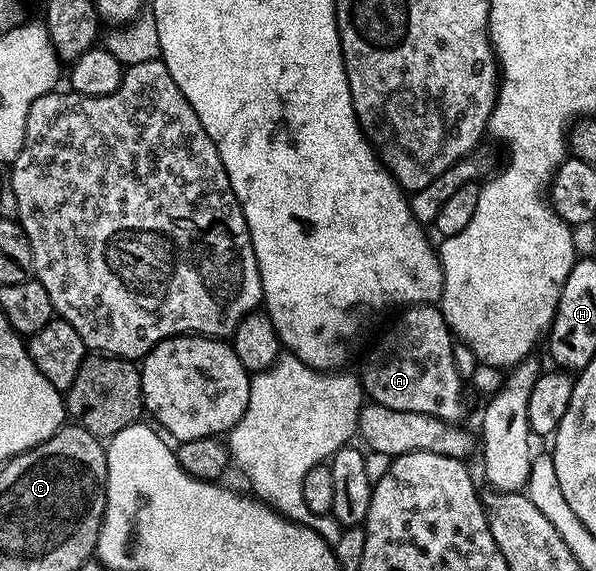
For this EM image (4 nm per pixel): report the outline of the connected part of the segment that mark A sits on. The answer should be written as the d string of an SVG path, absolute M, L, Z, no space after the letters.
M435 304L409 305L376 345L362 372L365 394L375 404L394 411L434 415L443 421L463 422L464 385L452 350L454 334Z

